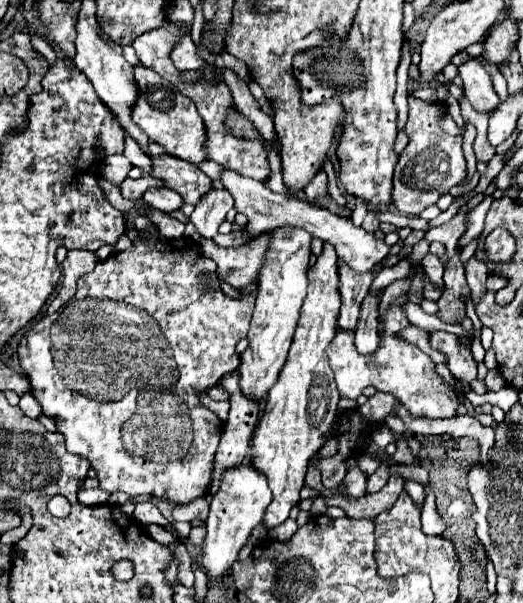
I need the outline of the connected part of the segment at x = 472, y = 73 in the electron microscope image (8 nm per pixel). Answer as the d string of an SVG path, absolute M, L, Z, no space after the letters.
M475 58L459 64L459 76L463 80L463 92L479 112L489 112L499 106L499 98L493 90L491 76L483 68L483 64Z

